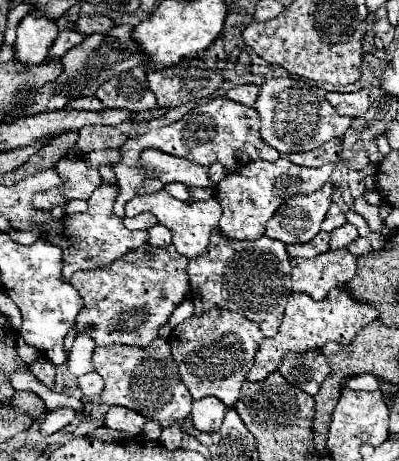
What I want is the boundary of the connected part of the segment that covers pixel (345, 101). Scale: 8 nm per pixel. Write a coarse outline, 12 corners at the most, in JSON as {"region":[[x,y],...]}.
{"region":[[369,88],[351,94],[327,92],[327,102],[341,116],[369,112]]}

